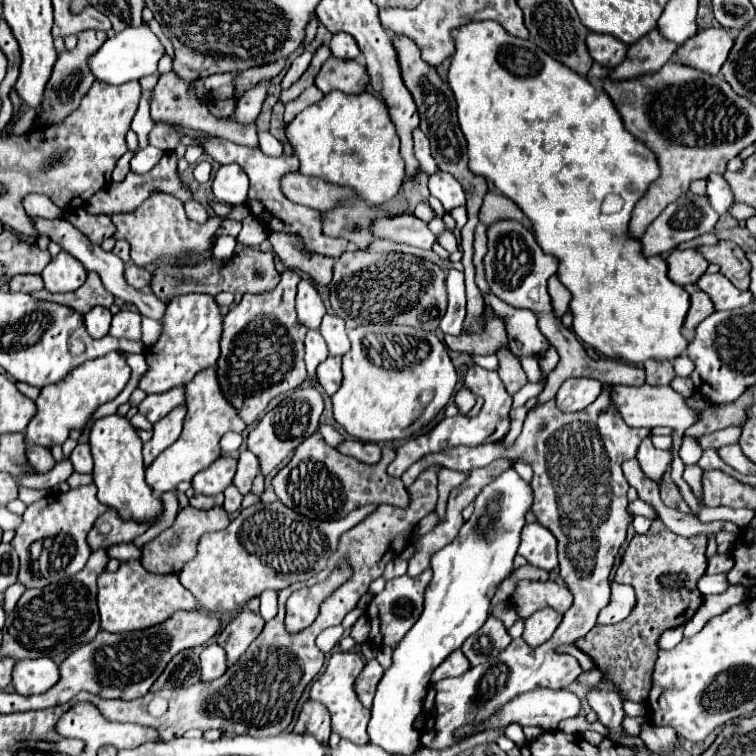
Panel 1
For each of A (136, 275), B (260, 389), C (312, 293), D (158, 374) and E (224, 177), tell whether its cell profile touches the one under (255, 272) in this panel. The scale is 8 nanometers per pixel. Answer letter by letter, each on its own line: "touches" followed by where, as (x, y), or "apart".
A: touches (151, 279)
B: touches (266, 290)
C: apart
D: touches (190, 292)
E: apart

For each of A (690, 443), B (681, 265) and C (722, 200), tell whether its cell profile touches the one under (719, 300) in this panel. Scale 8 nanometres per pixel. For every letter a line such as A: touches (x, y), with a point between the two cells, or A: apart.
A: apart
B: touches (700, 276)
C: apart

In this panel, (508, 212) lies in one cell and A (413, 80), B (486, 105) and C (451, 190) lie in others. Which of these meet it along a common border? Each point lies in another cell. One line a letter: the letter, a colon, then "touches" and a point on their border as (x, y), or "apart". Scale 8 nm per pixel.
A: touches (481, 205)
B: touches (519, 208)
C: apart

